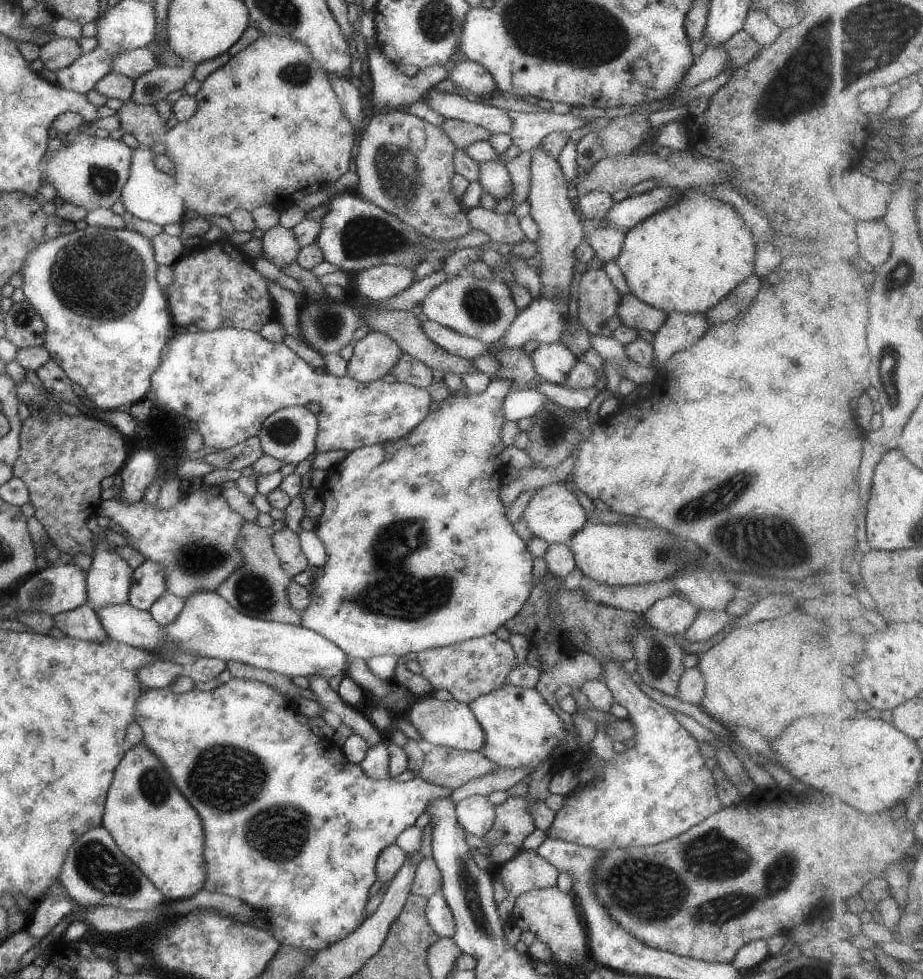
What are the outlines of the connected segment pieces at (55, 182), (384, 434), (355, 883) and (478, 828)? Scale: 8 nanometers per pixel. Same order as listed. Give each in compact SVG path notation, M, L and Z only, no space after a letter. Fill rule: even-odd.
M82 135L40 160L40 184L50 184L56 194L56 200L81 207L89 212L96 208L110 209L120 198L120 192L129 174L132 149L121 140L111 137L96 138L94 135Z
M231 327L215 329L212 331L195 330L192 332L186 332L183 329L180 329L175 332L167 341L165 352L160 356L155 370L151 373L146 397L151 401L155 401L155 404L161 406L164 411L170 412L171 414L183 414L189 422L195 422L197 425L196 431L202 436L203 447L205 448L209 446L209 448L217 449L228 449L233 445L243 442L246 438L257 436L263 419L276 410L282 409L283 407L303 407L307 402L315 402L320 407L320 411L316 414L318 434L317 439L314 442L315 452L339 449L347 450L347 452L349 452L373 443L397 440L399 437L403 437L413 425L416 425L429 412L427 407L429 406L429 402L432 401L429 393L425 389L420 389L407 383L400 383L397 381L386 383L381 379L362 383L353 378L349 378L346 374L343 376L333 376L327 372L316 374L311 367L309 367L301 358L297 357L297 355L295 355L295 353L283 343L269 342L258 332L254 333L253 331L234 329Z
M231 678L210 691L200 692L191 689L183 694L174 693L170 687L143 688L134 706L134 722L142 730L141 744L163 763L177 790L187 798L191 808L199 815L204 836L202 859L206 865L202 888L210 893L233 896L245 901L253 908L255 914L266 917L268 924L273 926L270 932L280 945L316 952L355 930L355 927L365 919L364 906L367 902L368 888L376 880L374 868L379 852L392 845L402 830L413 826L417 816L425 811L430 800L449 797L452 791L450 788L421 780L419 776L401 783L395 782L392 778L375 780L365 776L358 764L349 764L346 761L343 751L329 738L327 731L312 729L305 715L299 713L291 703L278 698L274 688L256 680ZM261 812L265 812L265 818L253 818Z
M481 795L460 800L454 808L459 826L467 834L482 838L494 821L494 806Z

